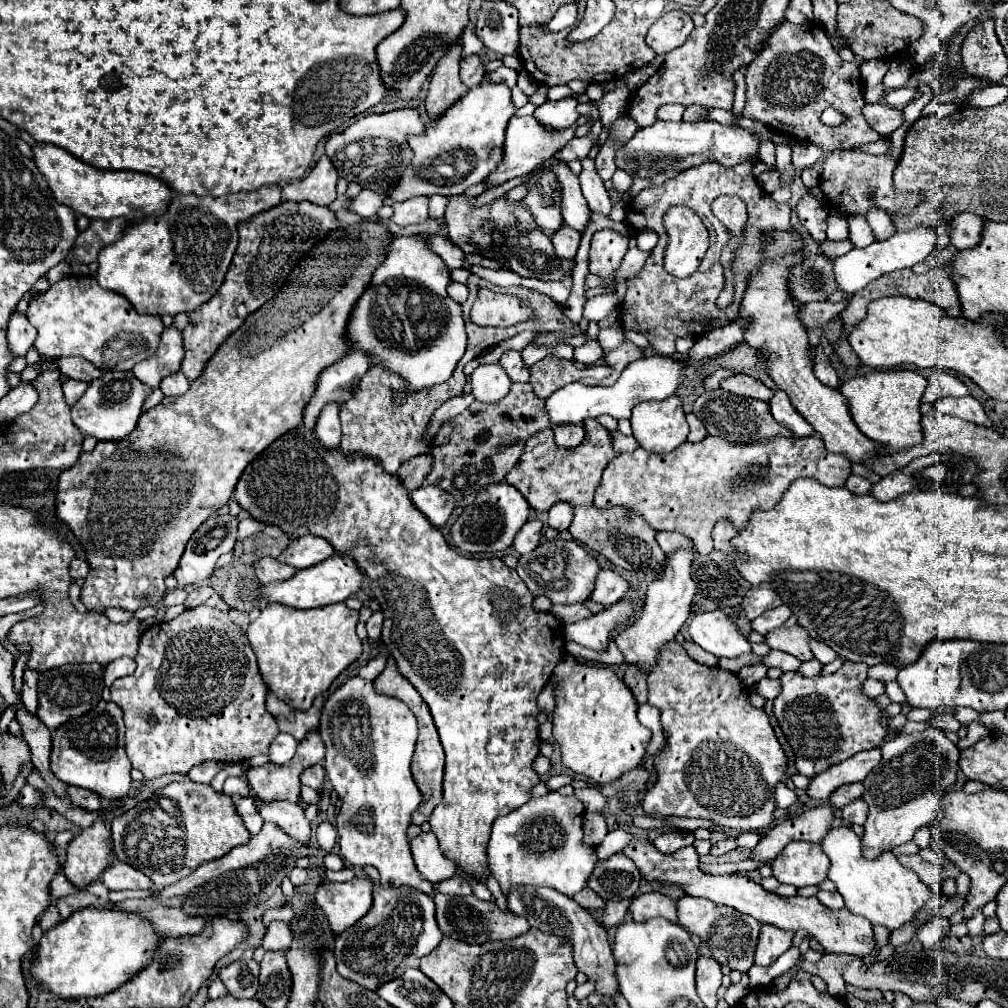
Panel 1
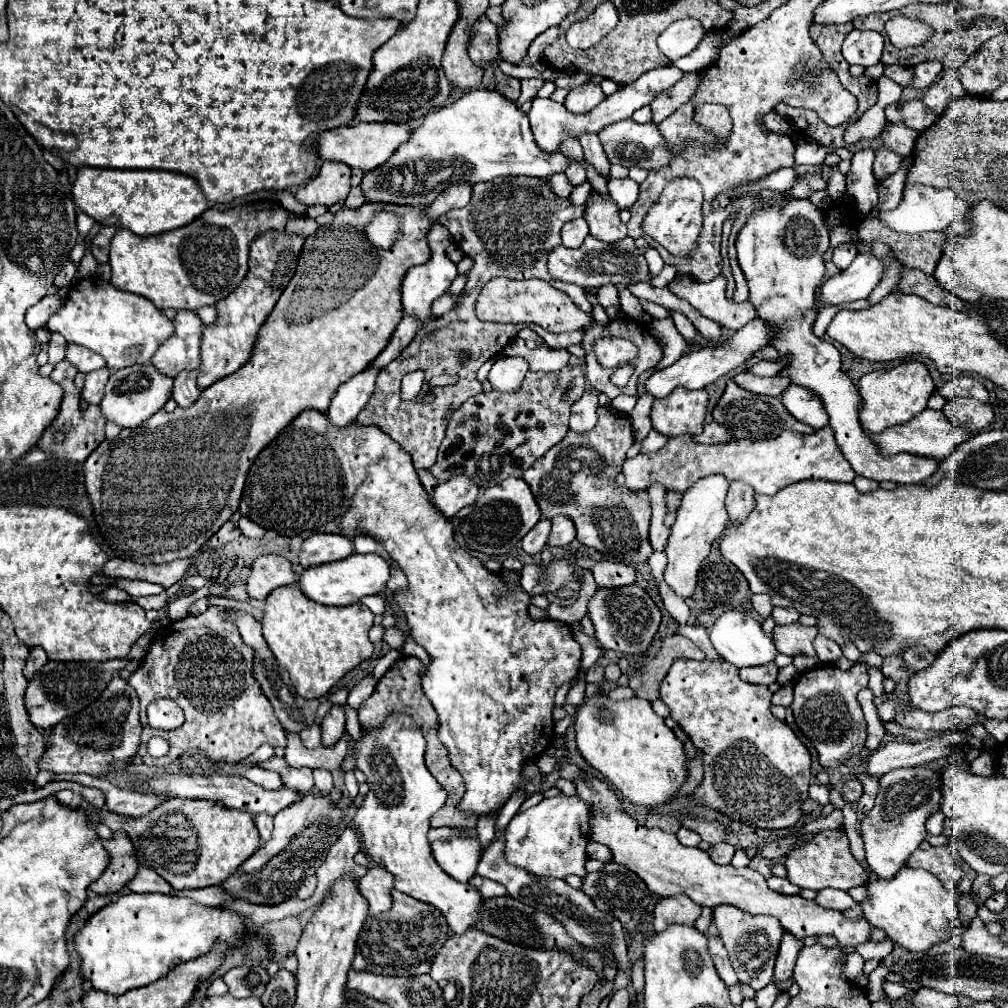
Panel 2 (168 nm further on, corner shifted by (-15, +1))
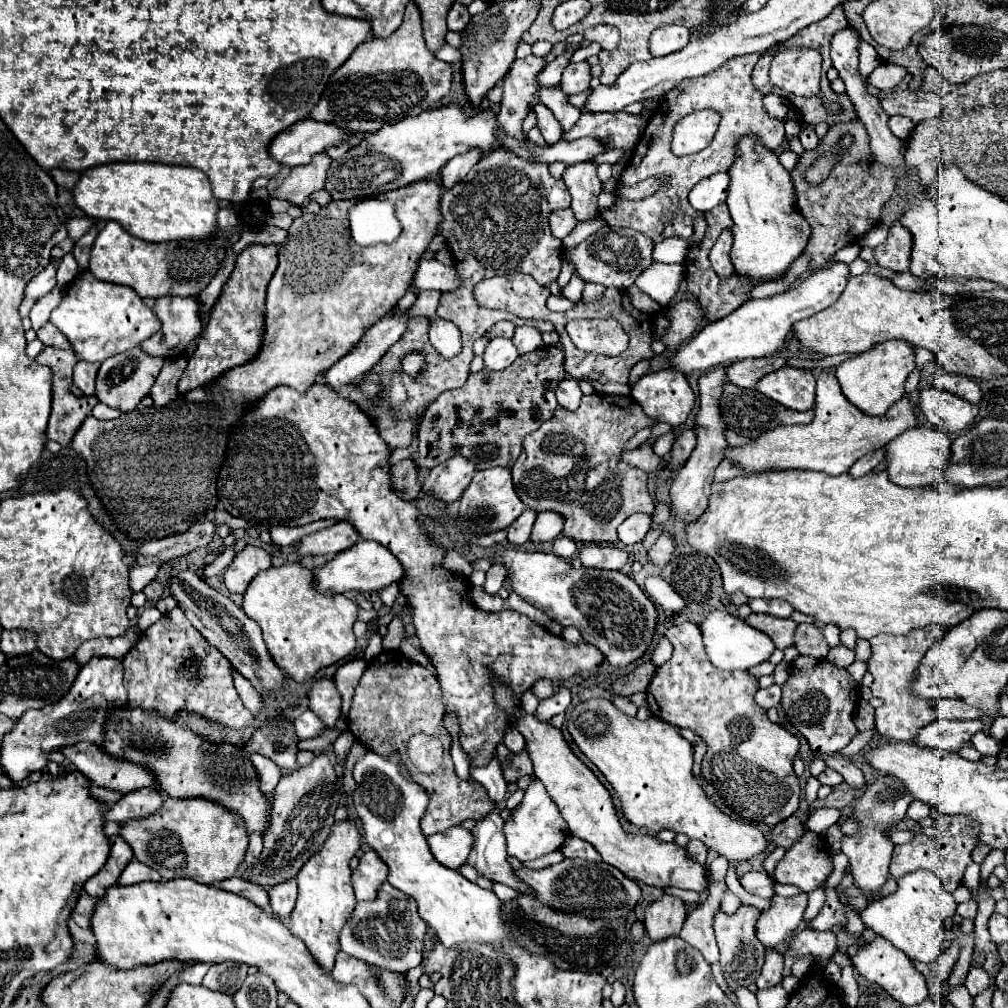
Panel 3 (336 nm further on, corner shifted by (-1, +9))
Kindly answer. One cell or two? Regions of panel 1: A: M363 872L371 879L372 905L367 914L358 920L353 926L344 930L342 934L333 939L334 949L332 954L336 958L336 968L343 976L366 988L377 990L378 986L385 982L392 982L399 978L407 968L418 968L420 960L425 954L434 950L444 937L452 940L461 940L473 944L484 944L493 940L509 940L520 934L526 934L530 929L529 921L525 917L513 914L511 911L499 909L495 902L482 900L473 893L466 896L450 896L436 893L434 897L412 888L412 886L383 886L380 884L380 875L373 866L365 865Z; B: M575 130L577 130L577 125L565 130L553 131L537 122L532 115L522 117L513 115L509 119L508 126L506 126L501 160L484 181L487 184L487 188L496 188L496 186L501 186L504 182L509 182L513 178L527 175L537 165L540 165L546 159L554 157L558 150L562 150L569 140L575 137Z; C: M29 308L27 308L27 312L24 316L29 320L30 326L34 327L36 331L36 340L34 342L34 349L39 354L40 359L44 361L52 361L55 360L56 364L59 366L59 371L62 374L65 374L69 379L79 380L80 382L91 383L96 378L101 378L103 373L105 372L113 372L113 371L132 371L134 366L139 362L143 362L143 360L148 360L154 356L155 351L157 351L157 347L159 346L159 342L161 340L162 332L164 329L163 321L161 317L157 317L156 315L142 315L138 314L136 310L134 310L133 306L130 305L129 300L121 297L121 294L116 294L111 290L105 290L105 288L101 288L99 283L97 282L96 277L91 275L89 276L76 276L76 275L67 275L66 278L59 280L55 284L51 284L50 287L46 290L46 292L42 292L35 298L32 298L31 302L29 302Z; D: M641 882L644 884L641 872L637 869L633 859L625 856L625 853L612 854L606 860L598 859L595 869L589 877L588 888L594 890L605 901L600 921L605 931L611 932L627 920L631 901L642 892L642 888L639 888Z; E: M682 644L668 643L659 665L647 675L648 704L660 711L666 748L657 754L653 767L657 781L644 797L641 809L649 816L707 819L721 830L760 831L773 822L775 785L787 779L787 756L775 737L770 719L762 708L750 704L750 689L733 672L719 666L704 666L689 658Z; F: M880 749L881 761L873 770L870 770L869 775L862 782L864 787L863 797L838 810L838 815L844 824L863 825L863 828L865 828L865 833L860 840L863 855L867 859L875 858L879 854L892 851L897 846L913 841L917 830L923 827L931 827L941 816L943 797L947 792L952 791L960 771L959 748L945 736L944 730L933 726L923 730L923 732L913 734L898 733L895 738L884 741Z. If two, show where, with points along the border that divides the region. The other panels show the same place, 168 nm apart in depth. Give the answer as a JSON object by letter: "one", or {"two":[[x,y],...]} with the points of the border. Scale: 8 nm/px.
{"A":{"two":[[434,897],[434,917],[443,937]]},"B":"one","C":{"two":[[56,361],[63,356],[79,356],[90,361],[104,372]]},"D":{"two":[[633,897],[622,899],[610,898],[605,901]]},"E":"one","F":{"two":[[862,797],[868,806],[864,825]]}}

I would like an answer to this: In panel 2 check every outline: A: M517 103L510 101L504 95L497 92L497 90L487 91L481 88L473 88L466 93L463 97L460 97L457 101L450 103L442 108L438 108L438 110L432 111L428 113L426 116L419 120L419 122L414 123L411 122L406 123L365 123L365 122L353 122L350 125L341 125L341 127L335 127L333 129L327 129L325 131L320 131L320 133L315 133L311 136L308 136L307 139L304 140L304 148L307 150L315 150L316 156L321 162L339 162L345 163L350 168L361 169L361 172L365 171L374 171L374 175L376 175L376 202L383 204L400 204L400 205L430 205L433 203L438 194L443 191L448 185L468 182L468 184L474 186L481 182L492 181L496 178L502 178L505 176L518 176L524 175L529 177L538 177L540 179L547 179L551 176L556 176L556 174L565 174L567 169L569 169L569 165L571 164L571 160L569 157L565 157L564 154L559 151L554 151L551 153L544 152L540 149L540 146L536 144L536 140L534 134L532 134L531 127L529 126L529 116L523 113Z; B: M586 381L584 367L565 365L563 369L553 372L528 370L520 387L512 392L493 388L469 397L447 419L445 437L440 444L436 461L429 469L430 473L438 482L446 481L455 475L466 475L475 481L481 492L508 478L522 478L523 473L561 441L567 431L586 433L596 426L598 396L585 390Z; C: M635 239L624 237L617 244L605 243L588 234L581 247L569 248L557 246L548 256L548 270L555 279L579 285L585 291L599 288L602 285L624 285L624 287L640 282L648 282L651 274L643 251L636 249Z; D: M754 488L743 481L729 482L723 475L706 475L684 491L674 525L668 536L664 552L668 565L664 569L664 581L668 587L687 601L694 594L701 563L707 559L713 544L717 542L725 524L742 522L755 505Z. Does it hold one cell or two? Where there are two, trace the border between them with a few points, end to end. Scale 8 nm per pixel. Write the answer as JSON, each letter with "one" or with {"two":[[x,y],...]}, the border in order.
{"A":{"two":[[413,125],[408,137],[383,163],[372,170]]},"B":{"two":[[585,390],[570,407],[569,429]]},"C":"one","D":{"two":[[729,482],[724,497],[724,505],[729,521]]}}

